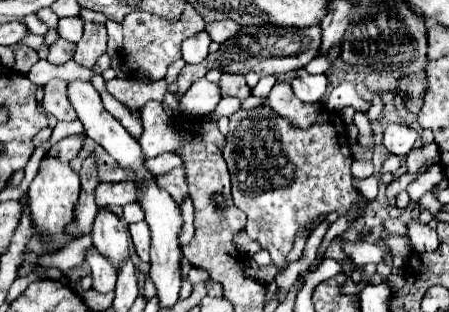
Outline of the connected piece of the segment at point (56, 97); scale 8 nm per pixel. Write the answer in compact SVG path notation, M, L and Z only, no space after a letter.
M53 79L45 85L45 97L43 97L43 109L49 115L55 115L61 121L73 121L77 119L75 109L71 107L67 99L67 83L61 79Z

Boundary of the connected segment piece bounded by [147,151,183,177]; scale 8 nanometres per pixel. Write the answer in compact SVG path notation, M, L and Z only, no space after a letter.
M171 151L171 153L157 155L157 157L153 157L153 159L147 159L147 169L151 169L151 173L159 177L159 175L171 171L173 167L181 165L181 161L183 161L183 159L181 159L175 151Z

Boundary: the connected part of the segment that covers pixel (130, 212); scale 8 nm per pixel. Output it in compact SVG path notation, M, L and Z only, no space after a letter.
M137 201L127 203L127 205L123 207L123 221L125 221L127 225L137 223L137 221L143 221L143 211L141 211L141 207L139 207Z

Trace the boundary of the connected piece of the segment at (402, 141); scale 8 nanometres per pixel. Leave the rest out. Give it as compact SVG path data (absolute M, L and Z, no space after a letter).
M389 123L383 133L383 145L393 155L407 155L417 141L417 131L411 127L405 127L401 123Z

